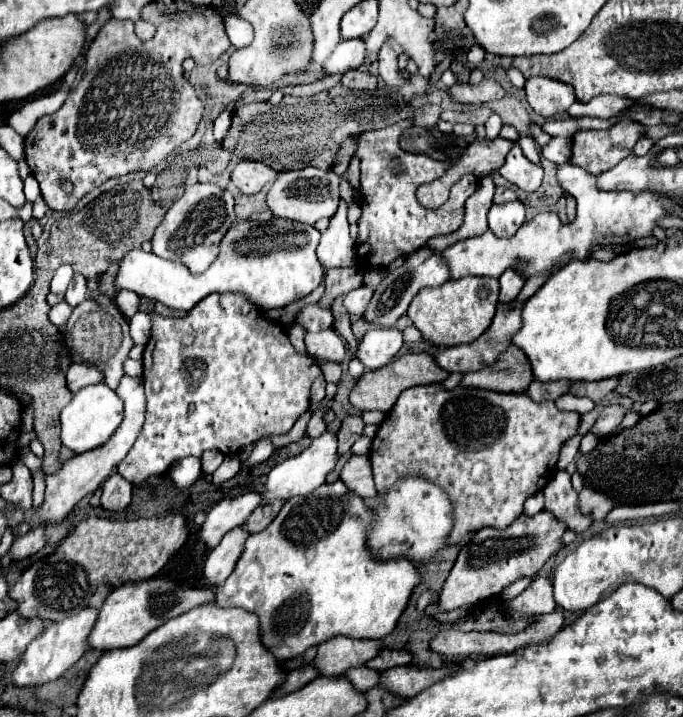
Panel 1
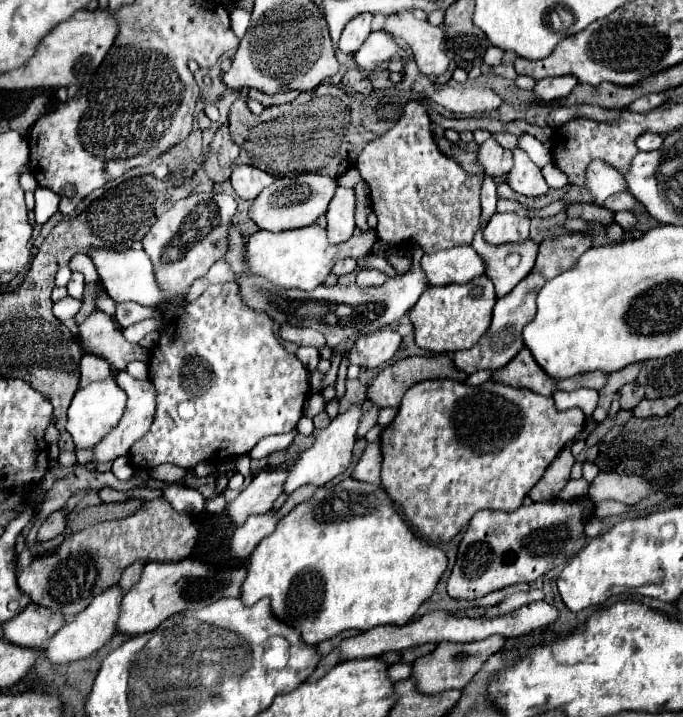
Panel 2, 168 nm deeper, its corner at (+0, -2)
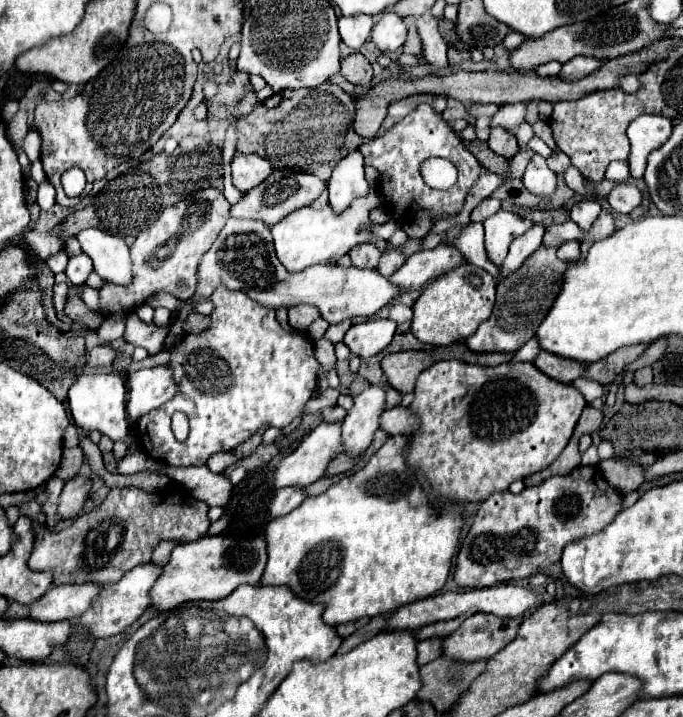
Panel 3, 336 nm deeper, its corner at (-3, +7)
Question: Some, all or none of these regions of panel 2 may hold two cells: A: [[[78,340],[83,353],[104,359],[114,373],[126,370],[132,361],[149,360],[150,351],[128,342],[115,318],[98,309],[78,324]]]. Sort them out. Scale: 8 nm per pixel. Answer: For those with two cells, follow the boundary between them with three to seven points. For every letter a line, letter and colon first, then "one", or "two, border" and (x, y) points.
A: one

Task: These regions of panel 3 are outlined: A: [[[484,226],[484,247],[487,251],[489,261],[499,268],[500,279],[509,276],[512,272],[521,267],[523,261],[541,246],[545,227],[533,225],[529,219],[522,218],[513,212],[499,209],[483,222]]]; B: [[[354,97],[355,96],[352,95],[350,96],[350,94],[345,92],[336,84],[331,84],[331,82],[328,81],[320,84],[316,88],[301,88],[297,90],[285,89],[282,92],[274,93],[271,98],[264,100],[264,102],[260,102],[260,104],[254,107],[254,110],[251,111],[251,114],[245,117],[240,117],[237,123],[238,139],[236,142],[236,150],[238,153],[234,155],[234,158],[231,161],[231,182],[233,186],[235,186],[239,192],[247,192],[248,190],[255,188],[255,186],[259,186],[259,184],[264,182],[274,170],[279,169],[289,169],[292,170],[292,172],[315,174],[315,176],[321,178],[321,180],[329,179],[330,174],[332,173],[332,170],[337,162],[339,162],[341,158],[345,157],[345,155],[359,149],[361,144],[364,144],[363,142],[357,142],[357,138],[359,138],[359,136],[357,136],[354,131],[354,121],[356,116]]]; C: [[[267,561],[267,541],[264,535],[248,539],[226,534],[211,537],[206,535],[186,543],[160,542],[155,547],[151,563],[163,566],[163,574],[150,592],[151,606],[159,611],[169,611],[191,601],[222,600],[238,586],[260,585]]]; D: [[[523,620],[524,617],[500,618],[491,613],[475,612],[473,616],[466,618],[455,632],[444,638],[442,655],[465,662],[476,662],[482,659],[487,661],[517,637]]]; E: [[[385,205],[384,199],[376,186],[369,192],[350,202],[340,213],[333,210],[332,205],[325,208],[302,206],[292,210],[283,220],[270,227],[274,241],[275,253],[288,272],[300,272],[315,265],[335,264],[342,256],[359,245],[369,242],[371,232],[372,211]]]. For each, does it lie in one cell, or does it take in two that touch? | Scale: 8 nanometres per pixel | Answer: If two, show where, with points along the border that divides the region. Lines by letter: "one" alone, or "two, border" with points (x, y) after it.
A: two, border (532, 225), (509, 244), (504, 259), (497, 266)
B: two, border (238, 153), (257, 153), (264, 157), (274, 169)
C: two, border (178, 543), (171, 551), (169, 560), (163, 567)
D: one
E: one

